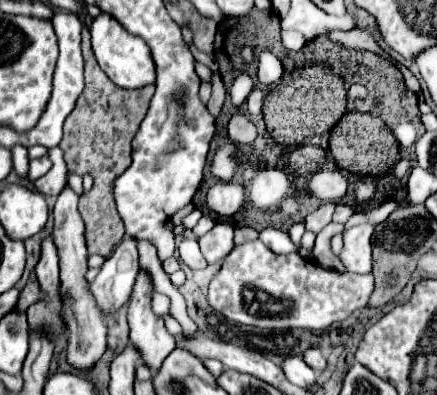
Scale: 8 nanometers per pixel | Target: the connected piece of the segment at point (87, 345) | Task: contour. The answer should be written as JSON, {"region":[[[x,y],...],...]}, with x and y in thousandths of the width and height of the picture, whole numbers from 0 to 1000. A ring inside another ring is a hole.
{"region":[[[151,471],[146,486],[133,496],[128,522],[124,522],[124,587],[119,587],[119,608],[133,628],[133,648],[137,648],[137,709],[142,709],[142,749],[146,749],[146,790],[151,795],[151,825],[160,830],[156,841],[156,916],[183,937],[197,937],[206,927],[215,927],[229,901],[243,886],[243,810],[215,759],[215,744],[206,739],[206,714],[197,709],[197,689],[201,689],[201,628],[197,628],[197,597],[192,597],[197,577],[192,577],[192,557],[183,552],[178,537],[178,496]]]}

